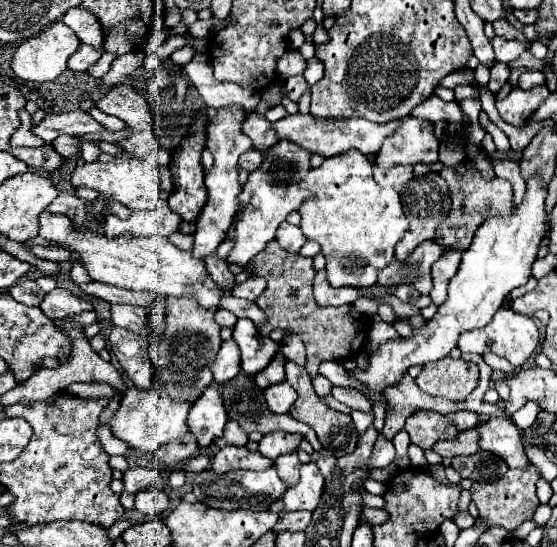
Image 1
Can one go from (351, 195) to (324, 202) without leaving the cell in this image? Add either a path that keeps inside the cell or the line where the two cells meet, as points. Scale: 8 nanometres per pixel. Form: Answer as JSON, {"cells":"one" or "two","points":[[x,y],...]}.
{"cells":"one","points":[[326,204]]}

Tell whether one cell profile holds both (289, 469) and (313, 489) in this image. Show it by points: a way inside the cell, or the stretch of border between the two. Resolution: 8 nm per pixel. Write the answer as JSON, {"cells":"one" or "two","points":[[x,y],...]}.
{"cells":"two","points":[[286,488],[294,487],[299,482],[300,468],[302,464]]}

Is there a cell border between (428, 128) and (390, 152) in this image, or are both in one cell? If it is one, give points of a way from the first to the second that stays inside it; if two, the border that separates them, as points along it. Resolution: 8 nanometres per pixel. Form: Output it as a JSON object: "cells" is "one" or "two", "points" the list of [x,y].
{"cells":"one","points":[[413,148]]}

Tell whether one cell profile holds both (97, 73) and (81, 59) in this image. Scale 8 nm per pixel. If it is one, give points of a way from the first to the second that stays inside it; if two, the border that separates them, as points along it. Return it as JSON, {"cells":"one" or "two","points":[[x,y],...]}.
{"cells":"two","points":[[87,72],[87,70],[93,64],[99,61],[101,56],[103,56],[103,54],[106,51]]}

